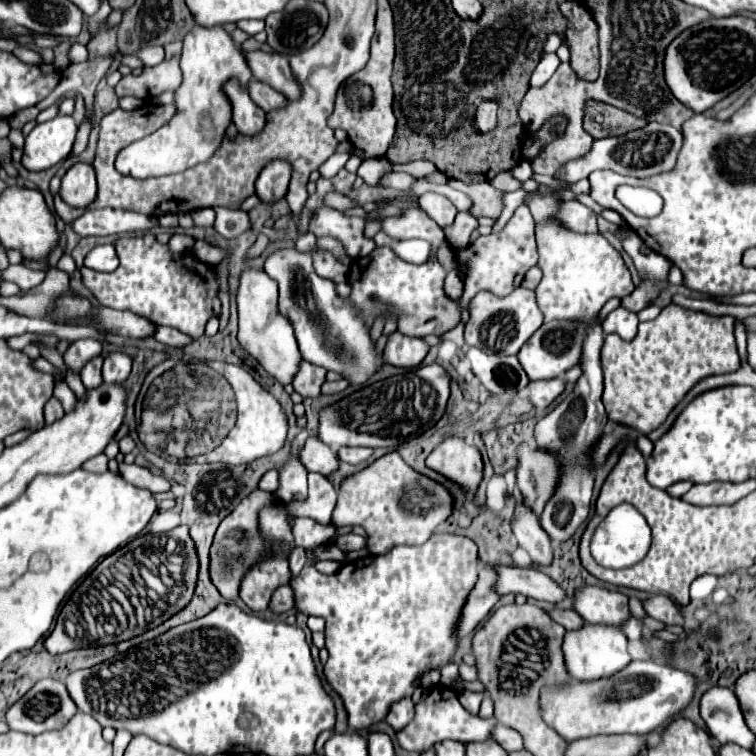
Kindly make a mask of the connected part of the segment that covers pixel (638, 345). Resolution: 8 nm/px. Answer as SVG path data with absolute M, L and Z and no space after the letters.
M663 309L657 319L639 323L639 333L629 343L619 339L619 335L607 335L601 351L601 367L605 377L603 405L607 409L609 421L623 423L647 435L651 433L651 403L657 403L657 415L663 415L665 419L699 379L707 375L737 371L739 355L733 337L733 323L735 319L729 315L707 315L707 313L699 313L699 317L665 317Z

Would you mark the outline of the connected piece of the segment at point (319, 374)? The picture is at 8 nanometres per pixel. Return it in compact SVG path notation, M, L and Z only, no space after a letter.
M303 361L299 373L293 381L293 389L301 397L319 397L319 387L323 381L325 381L325 369Z

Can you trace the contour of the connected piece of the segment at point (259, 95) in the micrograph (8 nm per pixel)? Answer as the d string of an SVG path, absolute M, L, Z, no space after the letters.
M255 79L249 81L249 95L263 111L271 111L271 109L285 105L285 97L279 95L279 91L275 91L273 87L267 87L267 83L259 83Z

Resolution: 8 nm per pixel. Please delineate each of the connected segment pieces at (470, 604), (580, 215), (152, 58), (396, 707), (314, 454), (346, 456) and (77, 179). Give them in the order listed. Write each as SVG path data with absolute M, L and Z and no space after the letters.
M483 567L479 571L479 581L471 589L471 595L467 595L467 603L463 605L463 615L459 615L459 639L475 631L475 627L489 615L491 607L499 601L499 595L495 595L495 571L493 567Z
M563 201L559 221L577 233L597 233L597 215L579 201Z
M159 45L141 49L141 51L137 53L137 57L143 59L145 65L159 65L159 63L165 59L165 55L163 55L163 47L159 47Z
M407 697L407 699L399 699L399 703L393 703L391 705L391 713L387 713L387 723L395 729L395 731L401 731L415 715L415 705L413 705L413 699Z
M309 437L299 449L299 461L307 471L315 471L325 477L337 469L337 455L317 437Z
M341 447L339 459L345 463L351 463L351 465L357 465L357 463L363 463L365 459L369 459L371 453L373 453L373 449L367 449L367 447Z
M85 163L73 165L61 179L59 195L71 207L87 207L93 203L97 195L95 169Z

